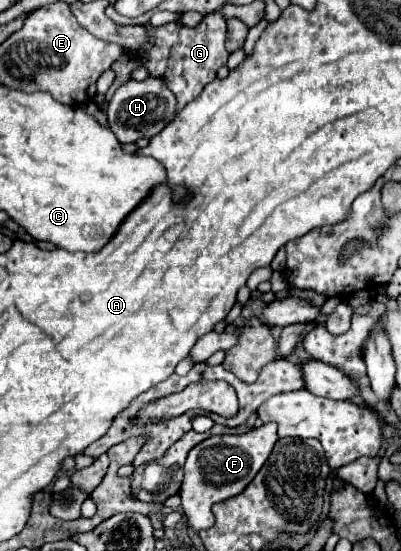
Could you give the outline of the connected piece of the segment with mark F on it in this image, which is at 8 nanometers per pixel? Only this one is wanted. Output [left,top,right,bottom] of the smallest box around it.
[180,422,278,532]

